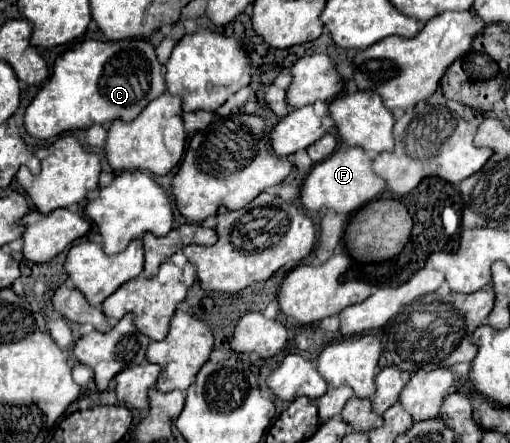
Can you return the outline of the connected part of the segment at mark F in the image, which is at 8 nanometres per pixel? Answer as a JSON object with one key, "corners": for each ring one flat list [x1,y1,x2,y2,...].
{"corners":[[338,148,332,156,318,162,312,168,312,172,306,176,300,188,302,206,312,212,318,212,320,208,334,210,336,214,354,212,364,202,372,200,376,194,380,194,386,188,386,182,374,176,374,170,370,168,370,164,372,164,372,158,368,152,362,152,362,148]]}

